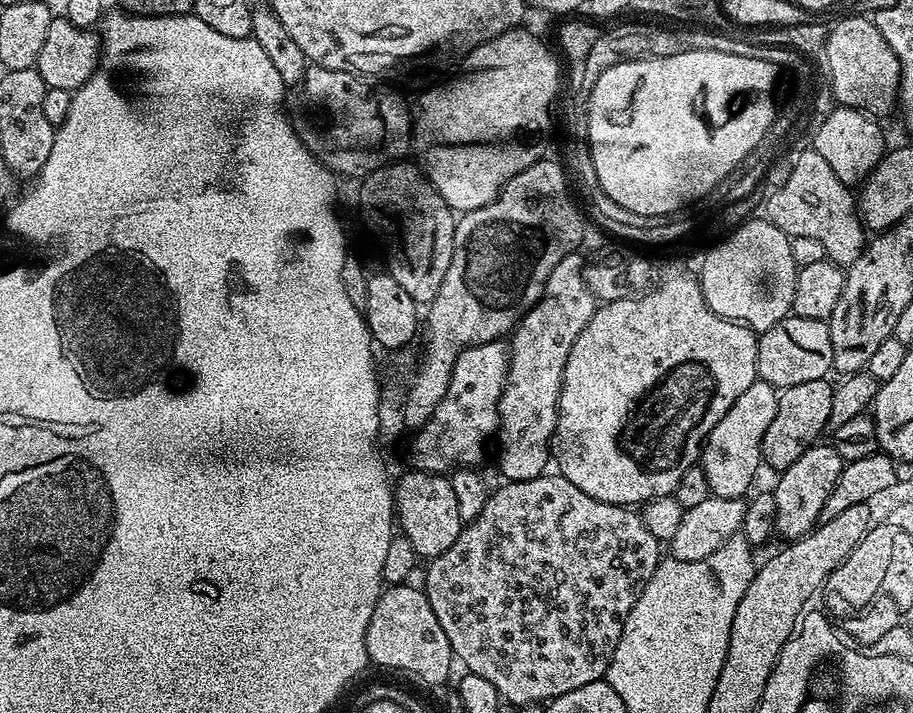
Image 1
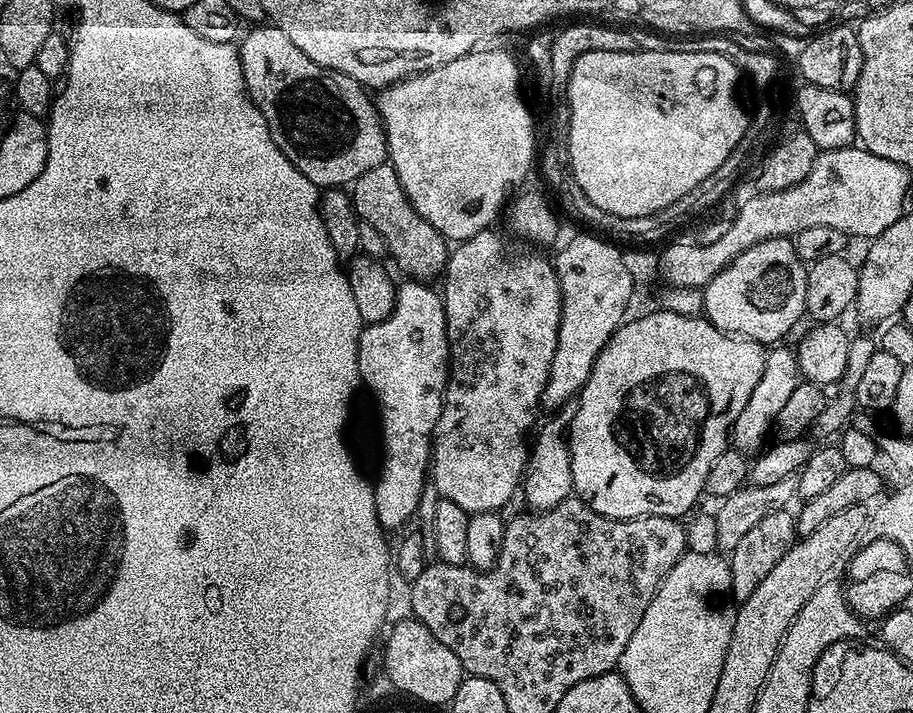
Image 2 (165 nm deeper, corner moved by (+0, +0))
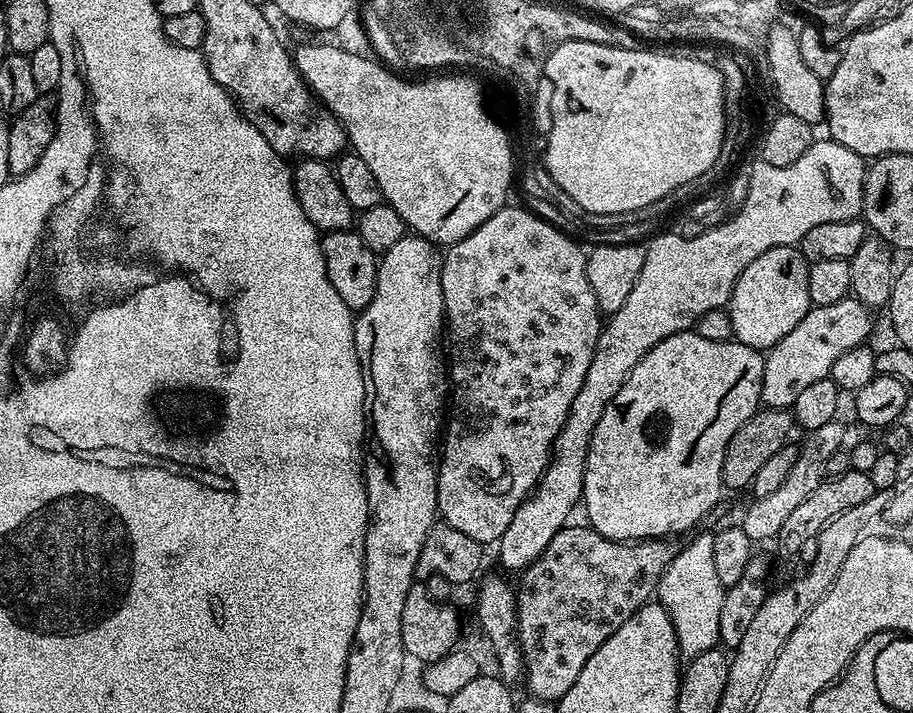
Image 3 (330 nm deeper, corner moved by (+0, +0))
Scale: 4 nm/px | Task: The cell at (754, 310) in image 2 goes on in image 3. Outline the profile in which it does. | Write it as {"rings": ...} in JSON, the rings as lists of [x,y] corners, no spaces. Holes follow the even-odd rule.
{"rings":[[[779,244],[766,250],[766,254],[758,254],[758,258],[742,270],[726,305],[732,335],[737,342],[757,350],[767,350],[802,322],[808,309],[813,307],[810,290],[806,290],[808,266],[809,261],[804,259],[799,247]]]}

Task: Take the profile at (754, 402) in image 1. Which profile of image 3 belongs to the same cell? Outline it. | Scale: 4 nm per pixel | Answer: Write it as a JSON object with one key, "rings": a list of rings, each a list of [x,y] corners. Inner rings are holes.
{"rings":[[[853,298],[839,300],[830,306],[815,306],[773,346],[764,356],[764,373],[762,374],[763,407],[791,409],[794,398],[807,390],[813,382],[822,382],[832,375],[834,362],[850,350],[863,345],[872,332],[873,313],[861,301]]]}

